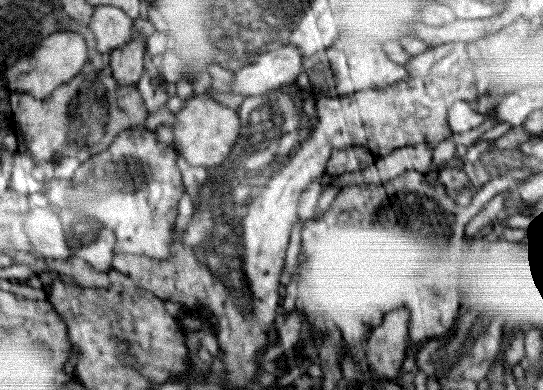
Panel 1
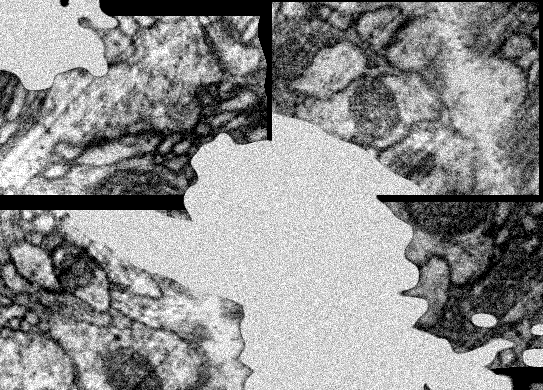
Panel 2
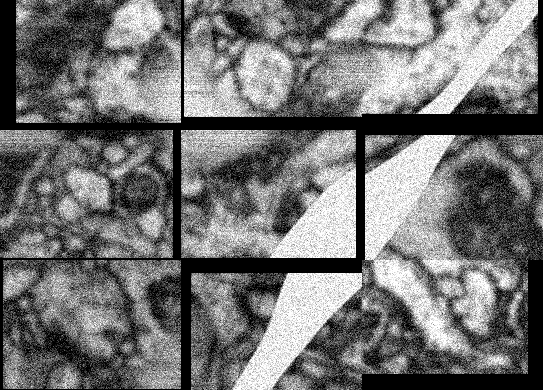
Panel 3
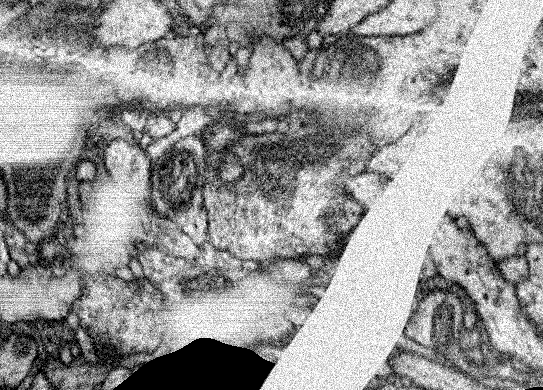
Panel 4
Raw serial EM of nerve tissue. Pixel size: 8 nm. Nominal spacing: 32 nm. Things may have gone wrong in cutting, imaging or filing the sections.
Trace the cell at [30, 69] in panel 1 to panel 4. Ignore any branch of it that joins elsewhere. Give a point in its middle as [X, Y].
[132, 22]

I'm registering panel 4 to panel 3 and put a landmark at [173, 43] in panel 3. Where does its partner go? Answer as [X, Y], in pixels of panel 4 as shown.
[176, 43]

